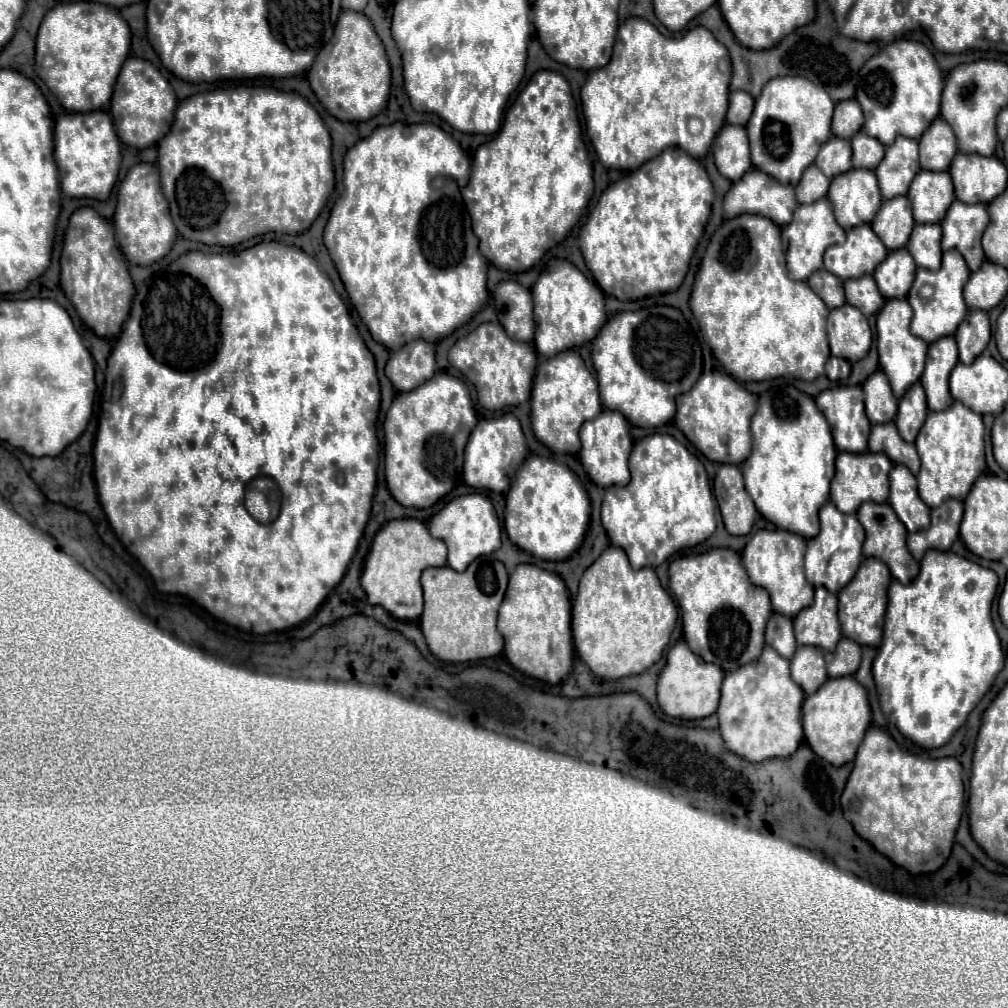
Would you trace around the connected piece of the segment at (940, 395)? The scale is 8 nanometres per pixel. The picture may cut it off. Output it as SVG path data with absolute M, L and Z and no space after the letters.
M952 336L940 338L934 344L930 344L928 362L920 378L920 384L928 394L930 410L946 410L954 402L948 390L948 378L956 364L958 364L958 348Z

